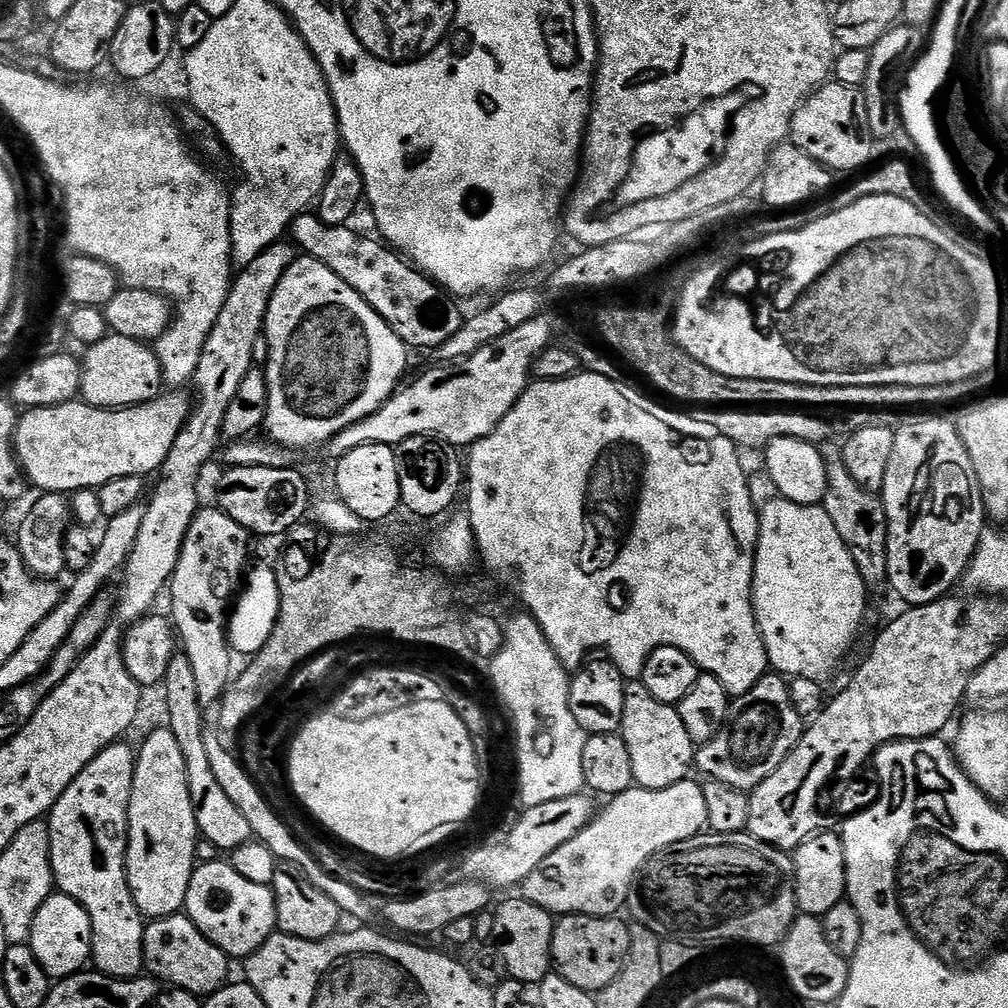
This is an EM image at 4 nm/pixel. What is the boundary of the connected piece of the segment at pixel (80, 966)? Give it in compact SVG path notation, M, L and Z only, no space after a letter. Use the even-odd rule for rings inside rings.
M56 890L38 906L38 914L34 914L34 926L28 935L28 947L34 950L34 958L46 970L49 981L65 980L76 972L83 972L89 967L92 958L92 927L90 914L82 910L74 898Z

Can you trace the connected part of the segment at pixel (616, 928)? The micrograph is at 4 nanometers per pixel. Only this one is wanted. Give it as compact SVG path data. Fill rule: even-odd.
M561 916L552 930L552 967L555 975L578 986L578 990L598 994L618 978L628 960L629 925L616 916Z

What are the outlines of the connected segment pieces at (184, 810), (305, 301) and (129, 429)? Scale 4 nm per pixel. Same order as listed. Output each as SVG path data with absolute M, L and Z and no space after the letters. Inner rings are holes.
M160 726L157 732L152 732L145 738L144 745L139 745L136 754L136 769L128 807L128 849L124 859L130 894L138 910L149 921L160 920L163 916L175 916L183 909L190 878L198 867L197 839L196 805L192 803L188 785L186 758L182 758L182 746L178 738L174 738L168 727Z
M297 255L296 261L290 265L282 274L274 294L270 298L270 306L266 310L264 319L264 330L262 335L268 340L269 356L266 364L263 365L264 376L276 376L274 380L280 378L280 368L282 368L282 356L280 356L280 346L288 338L288 334L294 330L296 322L300 320L302 312L306 312L306 306L316 306L320 302L340 302L346 304L346 294L348 298L356 291L338 278L330 266L326 266L321 260L315 260L313 256Z
M172 390L161 394L145 404L136 404L132 408L95 408L74 399L68 404L53 408L30 408L19 417L14 447L16 459L24 469L27 483L32 484L41 493L58 492L73 494L88 489L98 490L106 482L114 482L114 478L127 476L151 477L159 473L166 458L170 454L170 446L174 446L174 438L188 421L190 400L179 391Z

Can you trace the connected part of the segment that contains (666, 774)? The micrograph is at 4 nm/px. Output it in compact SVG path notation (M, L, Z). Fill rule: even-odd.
M642 682L624 685L622 722L619 735L630 750L630 766L634 766L634 781L641 788L662 790L689 779L693 771L697 745L686 734L686 722L682 722L677 705L658 702Z

